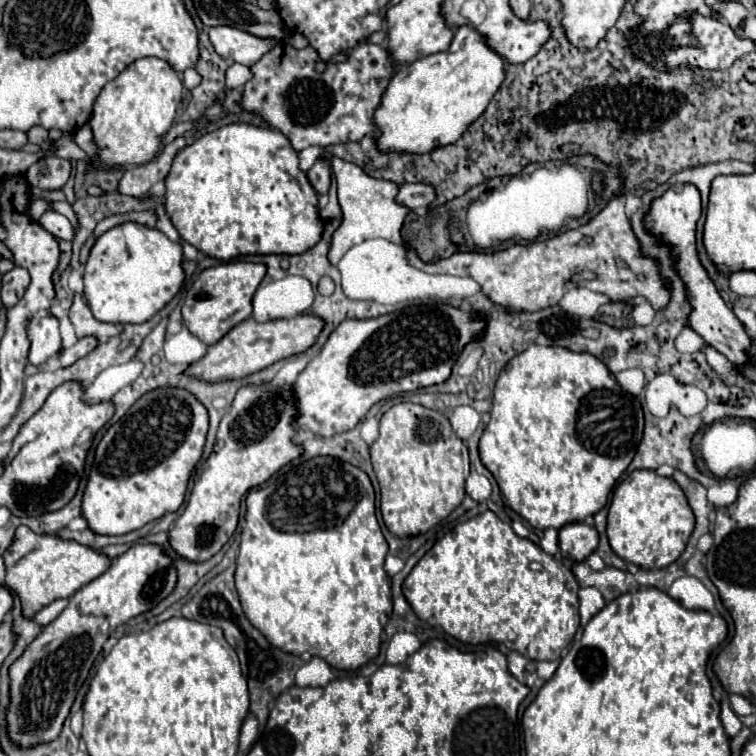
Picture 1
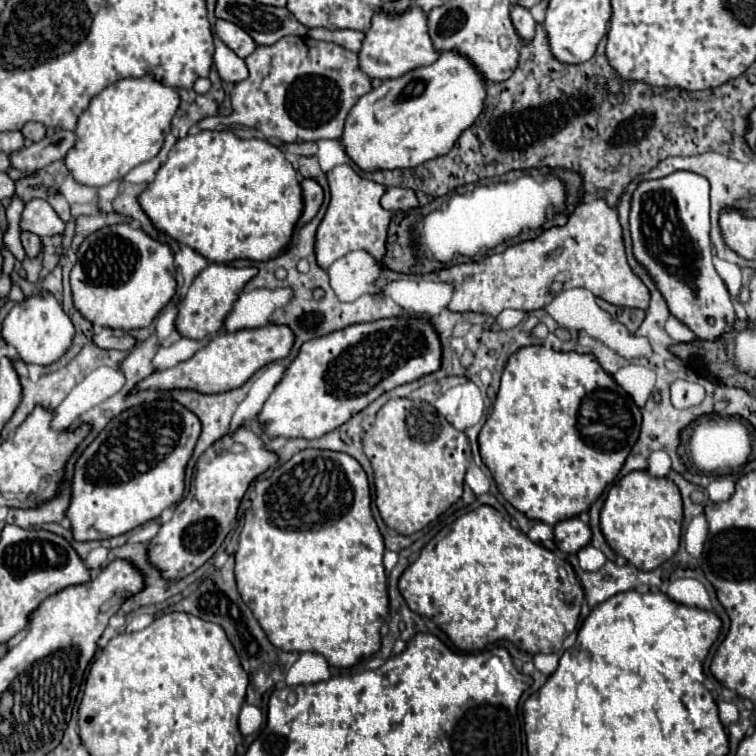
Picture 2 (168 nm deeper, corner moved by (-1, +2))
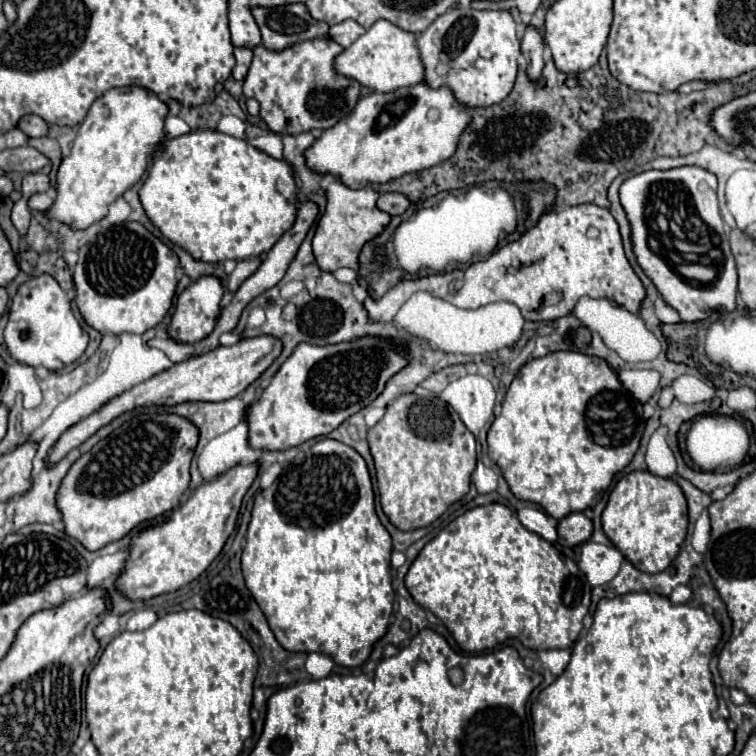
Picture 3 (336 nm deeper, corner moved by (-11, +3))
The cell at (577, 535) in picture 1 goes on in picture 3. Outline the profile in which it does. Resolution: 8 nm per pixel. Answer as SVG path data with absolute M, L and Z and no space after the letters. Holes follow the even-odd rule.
M570 513L558 521L558 543L574 547L588 541L592 535L592 521L582 513Z

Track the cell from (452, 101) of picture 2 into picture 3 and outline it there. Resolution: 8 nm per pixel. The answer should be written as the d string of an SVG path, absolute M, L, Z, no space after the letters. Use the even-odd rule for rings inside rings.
M418 83L392 93L368 93L360 97L348 117L324 129L304 151L306 167L314 173L334 175L350 189L364 189L366 183L388 183L452 157L468 121L470 111L456 105L450 89L428 89L428 85Z

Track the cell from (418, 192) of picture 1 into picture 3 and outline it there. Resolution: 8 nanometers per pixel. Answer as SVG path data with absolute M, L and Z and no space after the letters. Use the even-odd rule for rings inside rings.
M384 193L378 197L376 201L376 207L388 215L402 215L406 209L408 209L410 201L406 199L406 195L402 193Z

